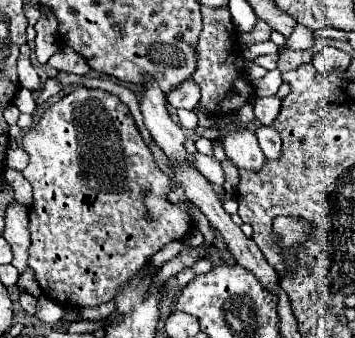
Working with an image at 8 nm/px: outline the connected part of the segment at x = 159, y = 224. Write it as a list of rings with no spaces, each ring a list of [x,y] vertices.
[[[75,88],[69,96],[65,96],[63,100],[59,100],[57,104],[53,104],[49,110],[45,110],[43,118],[21,138],[21,148],[29,154],[29,164],[23,170],[23,176],[29,180],[29,184],[33,186],[33,204],[29,208],[29,234],[31,234],[31,248],[29,248],[29,268],[35,274],[35,280],[39,282],[43,294],[55,302],[61,302],[63,306],[99,306],[105,304],[109,300],[113,300],[117,288],[127,282],[135,272],[139,272],[145,262],[149,262],[149,258],[153,254],[157,254],[165,244],[173,242],[173,240],[183,240],[185,236],[189,236],[191,232],[191,214],[187,210],[187,204],[171,204],[167,200],[167,194],[171,190],[171,182],[169,178],[155,166],[153,156],[149,152],[149,148],[145,146],[133,116],[129,112],[129,108],[113,94],[105,92],[105,90],[93,90],[93,88]]]

